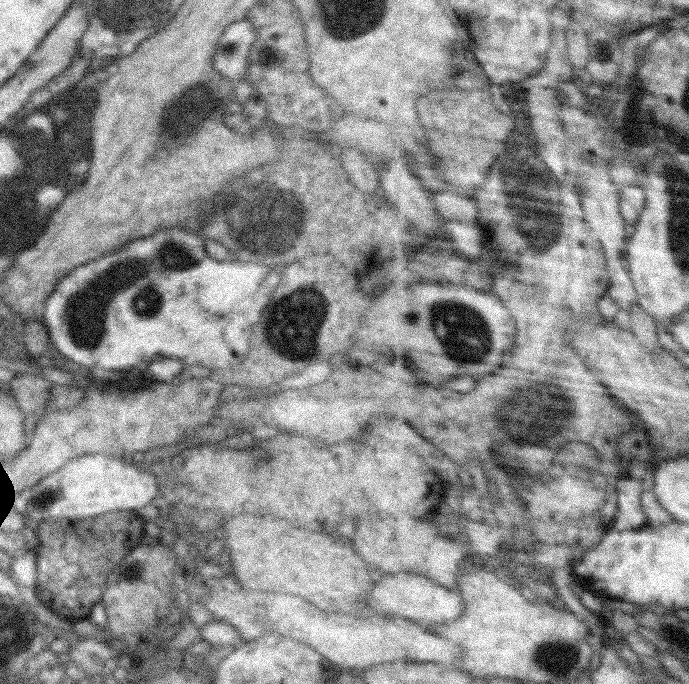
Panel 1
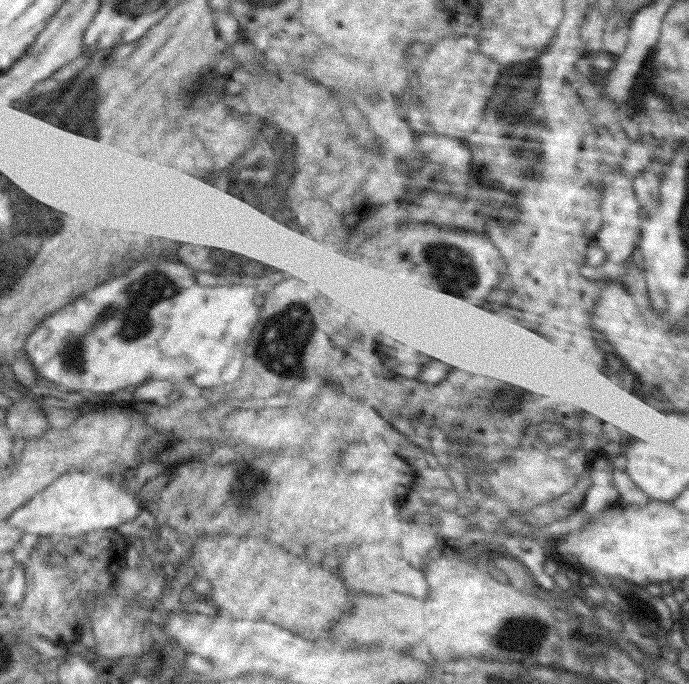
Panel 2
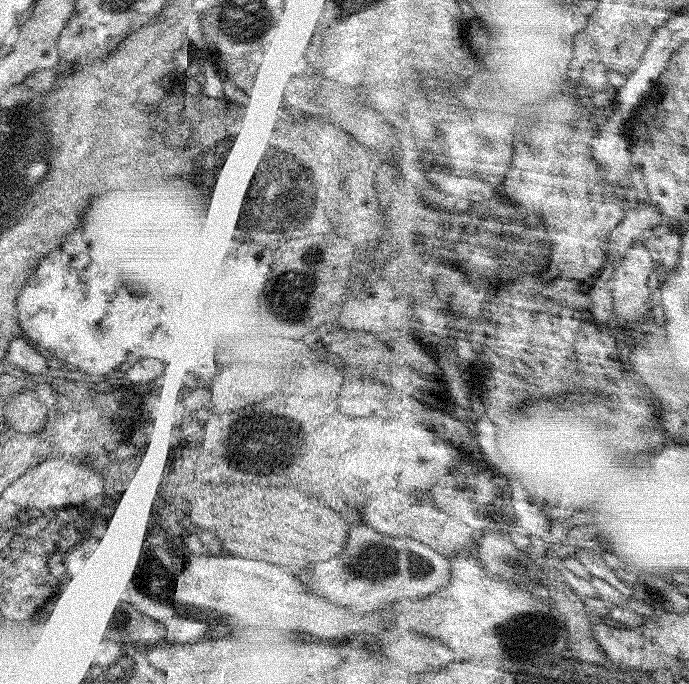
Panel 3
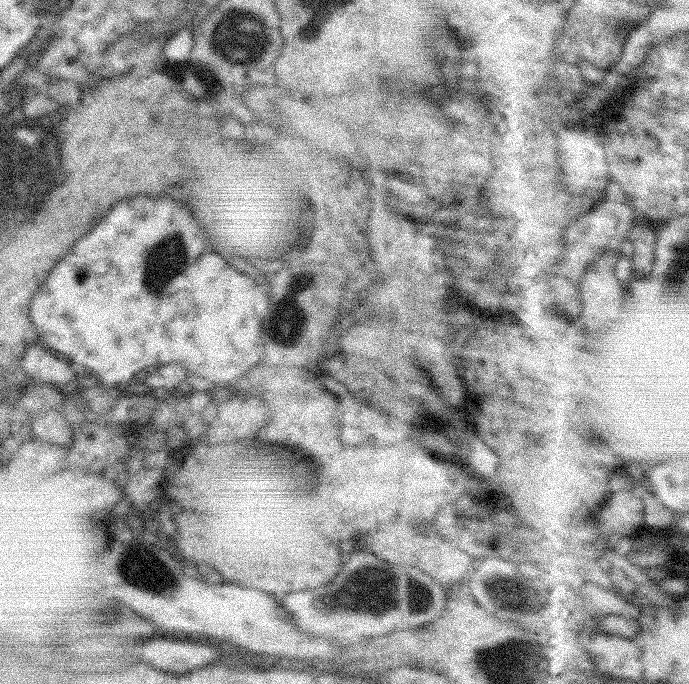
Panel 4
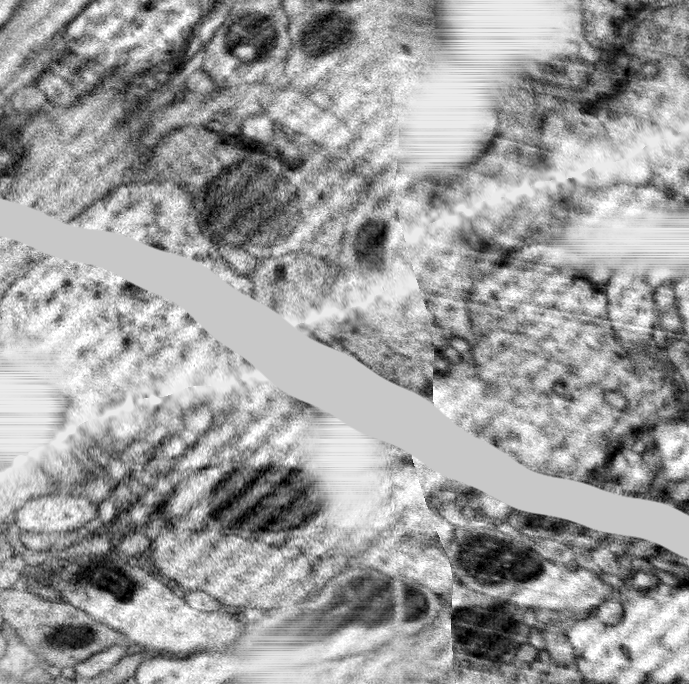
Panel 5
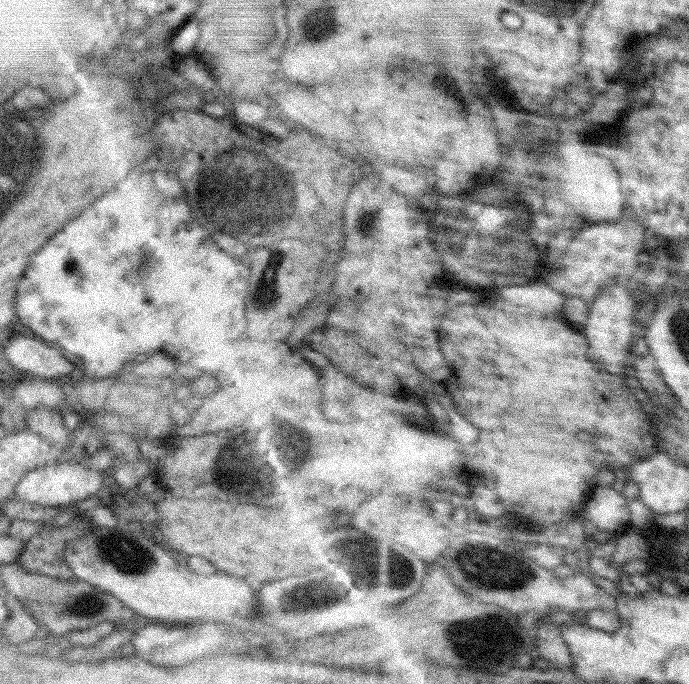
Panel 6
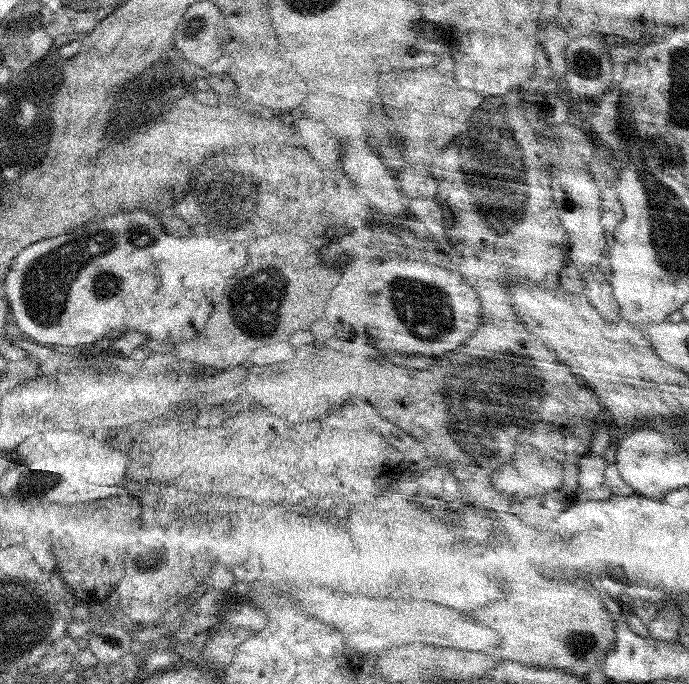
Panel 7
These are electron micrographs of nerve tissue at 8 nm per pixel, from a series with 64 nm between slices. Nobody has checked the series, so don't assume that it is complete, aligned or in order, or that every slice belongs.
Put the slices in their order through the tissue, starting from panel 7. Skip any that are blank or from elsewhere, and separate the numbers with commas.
7, 1, 2, 3, 4, 6, 5

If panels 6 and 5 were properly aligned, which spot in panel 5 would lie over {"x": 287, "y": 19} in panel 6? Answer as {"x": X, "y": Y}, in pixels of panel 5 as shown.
{"x": 293, "y": 30}

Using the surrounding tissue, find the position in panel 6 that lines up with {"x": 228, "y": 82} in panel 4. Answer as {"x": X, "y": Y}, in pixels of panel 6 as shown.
{"x": 237, "y": 73}

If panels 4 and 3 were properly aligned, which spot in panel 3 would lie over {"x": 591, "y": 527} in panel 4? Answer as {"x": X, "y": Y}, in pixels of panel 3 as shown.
{"x": 594, "y": 519}

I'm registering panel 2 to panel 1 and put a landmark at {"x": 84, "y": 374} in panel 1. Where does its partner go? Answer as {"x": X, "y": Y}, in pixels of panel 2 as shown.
{"x": 73, "y": 396}

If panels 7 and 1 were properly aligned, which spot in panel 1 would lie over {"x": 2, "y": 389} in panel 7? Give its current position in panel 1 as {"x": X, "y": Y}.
{"x": 41, "y": 411}

